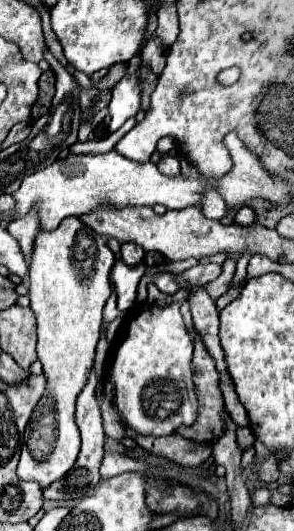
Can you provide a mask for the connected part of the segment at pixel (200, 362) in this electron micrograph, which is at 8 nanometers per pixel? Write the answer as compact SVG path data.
M196 332L192 336L194 340L194 358L192 358L192 380L194 380L194 390L196 390L196 398L198 398L198 418L194 420L192 426L188 428L178 428L174 434L180 434L186 440L192 442L204 442L204 444L212 444L222 436L224 424L222 424L222 414L224 414L224 400L222 400L222 392L218 388L218 370L214 366L214 358L208 354L202 336Z

